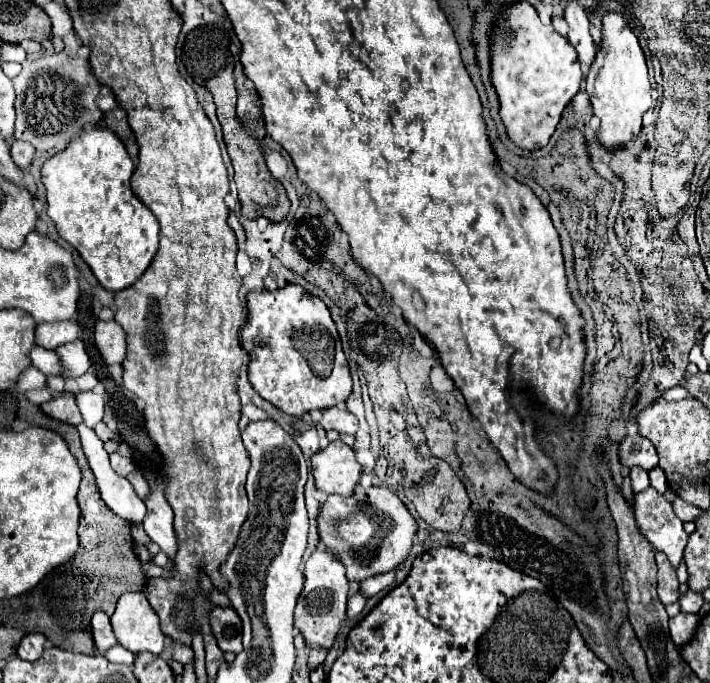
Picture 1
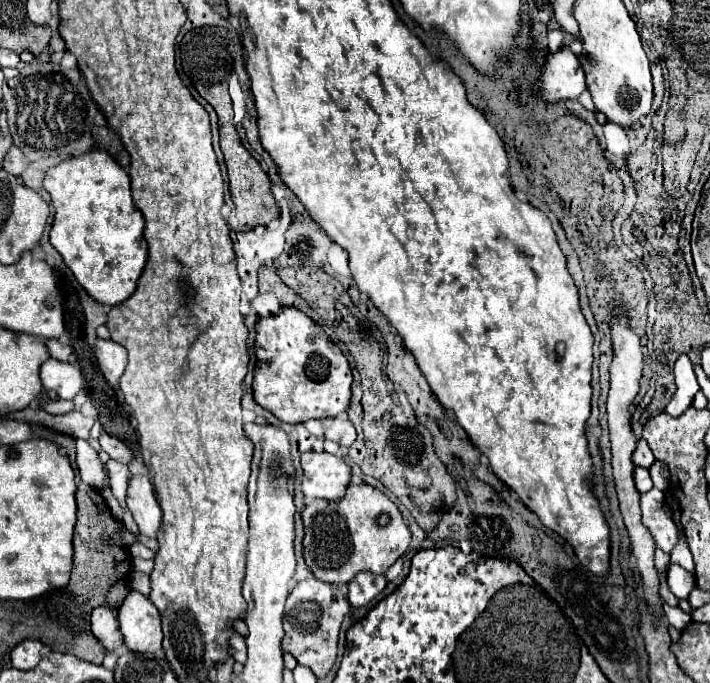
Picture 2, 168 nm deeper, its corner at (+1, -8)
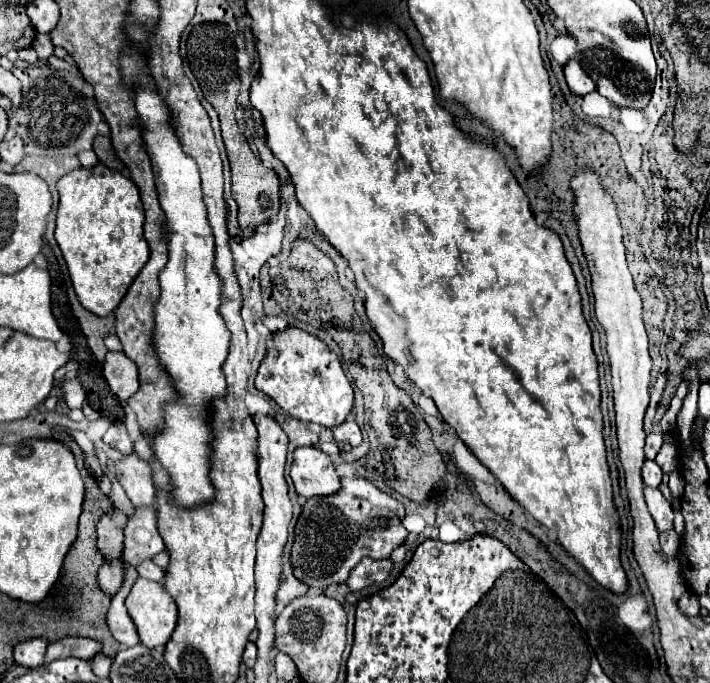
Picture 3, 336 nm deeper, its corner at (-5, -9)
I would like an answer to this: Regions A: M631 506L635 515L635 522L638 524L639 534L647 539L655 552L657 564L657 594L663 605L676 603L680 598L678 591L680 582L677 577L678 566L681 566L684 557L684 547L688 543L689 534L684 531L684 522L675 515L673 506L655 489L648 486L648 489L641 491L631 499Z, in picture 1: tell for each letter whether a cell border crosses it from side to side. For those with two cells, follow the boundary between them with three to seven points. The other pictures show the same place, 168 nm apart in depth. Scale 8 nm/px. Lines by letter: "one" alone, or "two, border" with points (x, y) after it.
A: two, border (655, 552), (662, 552), (676, 570)

